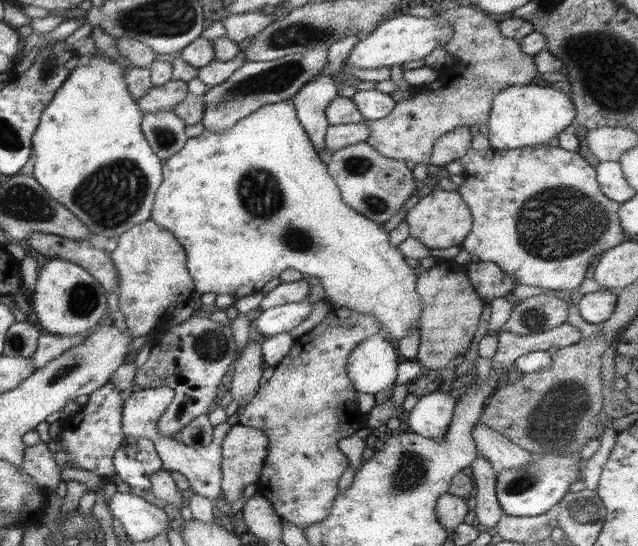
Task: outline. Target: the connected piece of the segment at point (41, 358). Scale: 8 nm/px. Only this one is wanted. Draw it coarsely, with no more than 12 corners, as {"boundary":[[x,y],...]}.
{"boundary":[[109,310],[88,331],[72,337],[40,335],[31,354],[33,370],[89,338],[100,326],[113,325]]}

